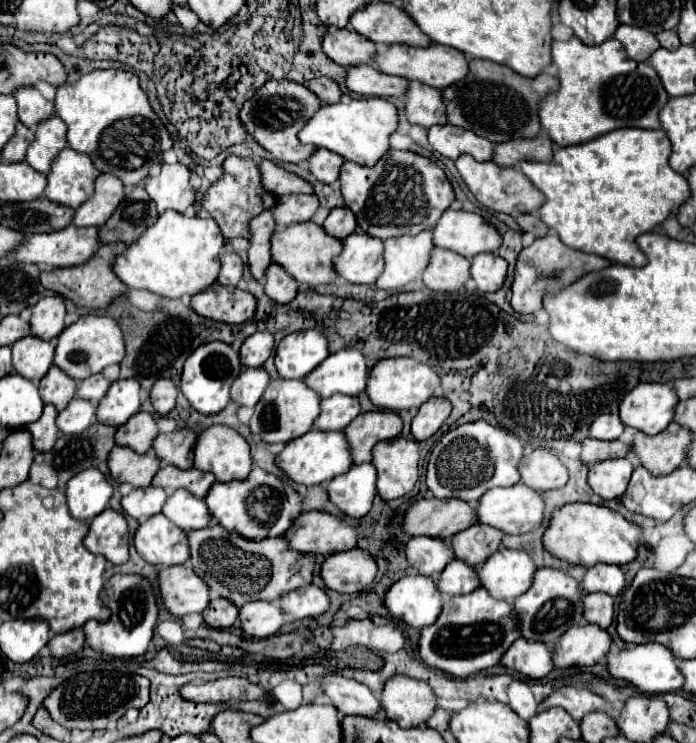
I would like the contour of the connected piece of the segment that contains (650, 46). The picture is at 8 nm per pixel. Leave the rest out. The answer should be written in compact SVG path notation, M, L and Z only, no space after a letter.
M620 25L614 33L614 39L618 39L626 47L628 57L634 61L646 61L656 49L660 49L656 35L632 25Z

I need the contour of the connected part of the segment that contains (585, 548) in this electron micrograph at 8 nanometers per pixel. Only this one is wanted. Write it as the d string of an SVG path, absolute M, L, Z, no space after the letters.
M566 503L552 513L550 523L542 535L542 543L550 555L574 565L582 567L592 567L598 563L624 565L636 559L638 549L636 539L640 535L642 531L638 525L626 521L620 513L608 507L592 503Z

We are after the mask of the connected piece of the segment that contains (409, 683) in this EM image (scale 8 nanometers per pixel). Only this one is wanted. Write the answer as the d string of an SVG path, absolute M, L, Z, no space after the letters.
M404 675L386 681L380 703L386 717L400 727L422 727L436 711L436 695L432 687Z

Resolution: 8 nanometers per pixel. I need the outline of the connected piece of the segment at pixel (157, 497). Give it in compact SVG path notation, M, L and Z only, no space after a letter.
M146 487L146 489L134 489L126 497L122 497L120 505L122 511L136 521L146 521L148 517L156 515L162 511L166 503L168 493L160 487Z

